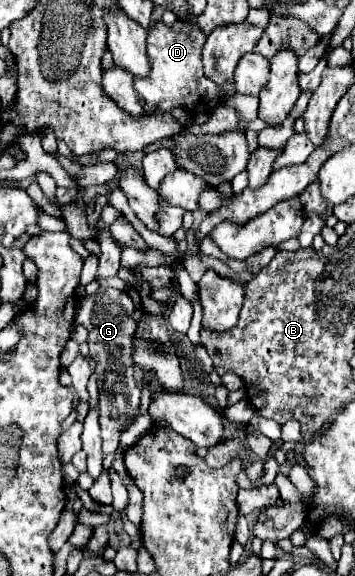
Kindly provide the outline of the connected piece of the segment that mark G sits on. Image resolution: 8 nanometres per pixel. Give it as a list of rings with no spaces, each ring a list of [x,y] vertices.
[[[100,288],[94,296],[82,296],[74,322],[88,330],[90,356],[96,362],[98,390],[100,390],[100,430],[102,430],[102,452],[112,454],[118,448],[126,418],[132,416],[140,406],[140,390],[134,382],[134,336],[136,320],[132,318],[134,302],[128,294],[116,288]]]

